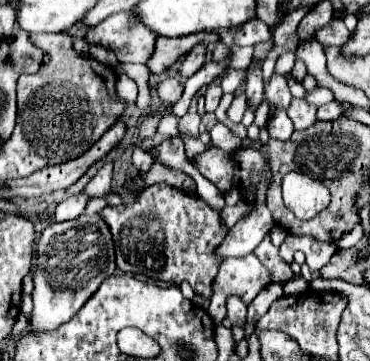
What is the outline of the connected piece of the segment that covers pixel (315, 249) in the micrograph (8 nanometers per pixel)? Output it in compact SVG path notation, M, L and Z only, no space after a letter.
M287 235L281 245L281 257L285 263L291 263L293 253L301 251L305 254L305 263L313 274L318 274L337 250L337 245L318 241L309 236Z

